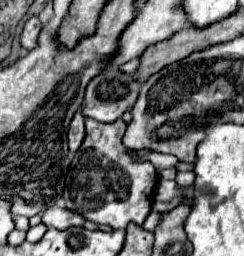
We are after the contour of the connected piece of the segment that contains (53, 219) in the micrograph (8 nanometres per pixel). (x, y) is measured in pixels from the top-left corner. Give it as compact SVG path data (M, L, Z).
M52 206L48 208L44 214L42 214L42 222L46 226L54 226L58 230L66 230L70 226L84 226L86 218L78 216L76 212L70 212L68 208L58 208L58 206Z

